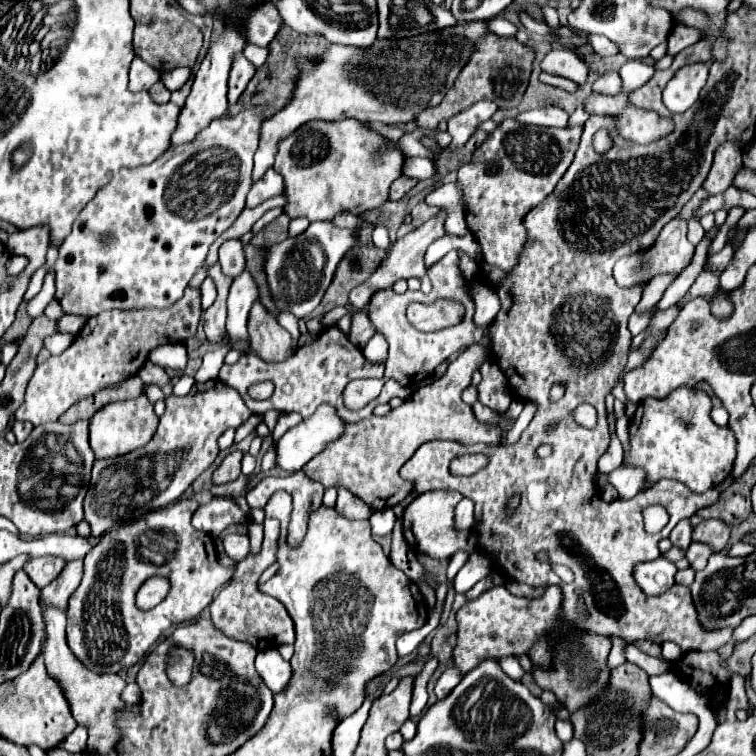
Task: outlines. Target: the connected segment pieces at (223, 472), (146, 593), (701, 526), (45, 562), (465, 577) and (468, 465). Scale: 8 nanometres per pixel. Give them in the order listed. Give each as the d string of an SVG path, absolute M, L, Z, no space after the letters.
M232 451L226 455L226 459L220 463L220 467L214 471L214 483L228 483L234 481L240 475L240 463L242 463L242 451Z
M152 577L140 587L140 591L136 595L136 605L140 609L152 609L168 595L168 589L170 589L170 585L164 577Z
M719 519L700 521L692 531L692 541L706 543L712 547L714 553L720 553L728 545L731 528Z
M36 557L24 563L24 571L38 589L44 589L50 581L54 581L60 575L64 565L66 561L62 557Z
M472 553L468 557L468 561L464 563L464 567L454 577L454 589L456 589L456 593L470 591L488 573L490 573L490 561L484 555L480 555L480 553Z
M467 454L455 458L450 463L450 472L457 476L468 476L476 473L488 463L488 458L482 454Z

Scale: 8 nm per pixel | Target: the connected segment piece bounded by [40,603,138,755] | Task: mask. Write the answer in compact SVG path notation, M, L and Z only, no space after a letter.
M42 605L42 615L44 615L44 623L46 623L46 647L44 647L44 665L48 667L48 673L54 675L54 679L60 683L60 687L64 687L64 697L68 699L70 711L76 719L78 725L84 725L88 729L88 743L90 743L90 751L92 753L100 753L106 755L118 741L118 731L114 727L114 717L116 711L120 709L132 709L138 711L138 705L134 707L126 707L120 701L120 693L126 687L126 681L120 675L98 675L90 669L86 669L70 651L70 647L66 645L66 613L60 611L58 607Z

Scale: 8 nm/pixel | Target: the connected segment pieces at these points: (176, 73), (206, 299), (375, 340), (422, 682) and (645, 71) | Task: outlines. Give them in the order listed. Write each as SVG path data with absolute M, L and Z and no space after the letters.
M182 67L182 69L172 69L170 71L170 81L168 81L168 77L164 77L164 85L170 89L170 91L176 91L176 89L180 89L188 79L190 79L190 69L188 67Z
M204 279L204 283L200 285L200 291L202 291L202 309L208 309L214 299L216 299L216 287L214 287L214 281L212 279Z
M374 335L362 349L362 355L370 365L382 365L386 361L386 349L388 349L388 345L382 339L382 335Z
M430 657L430 661L424 665L424 671L416 675L416 683L414 683L412 702L410 705L410 717L418 717L422 714L428 701L428 693L426 693L426 685L428 679L432 677L434 669L438 667L438 659Z
M626 61L618 73L622 79L622 91L634 91L654 75L654 67L644 61Z

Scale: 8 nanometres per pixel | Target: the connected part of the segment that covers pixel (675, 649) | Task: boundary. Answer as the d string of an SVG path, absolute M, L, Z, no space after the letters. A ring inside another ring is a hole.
M666 641L661 645L662 649L662 656L671 662L674 662L675 660L678 660L684 652L682 652L681 648L676 645L675 643L672 643L670 641Z

